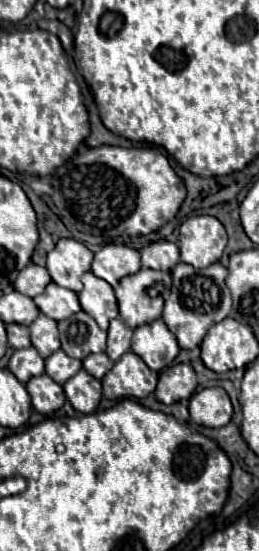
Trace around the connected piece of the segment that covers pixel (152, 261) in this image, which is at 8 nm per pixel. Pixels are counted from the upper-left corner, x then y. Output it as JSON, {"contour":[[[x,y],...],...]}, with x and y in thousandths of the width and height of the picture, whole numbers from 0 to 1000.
{"contour":[[[606,436],[544,454],[544,483],[653,494],[691,475],[691,450],[668,439]]]}

